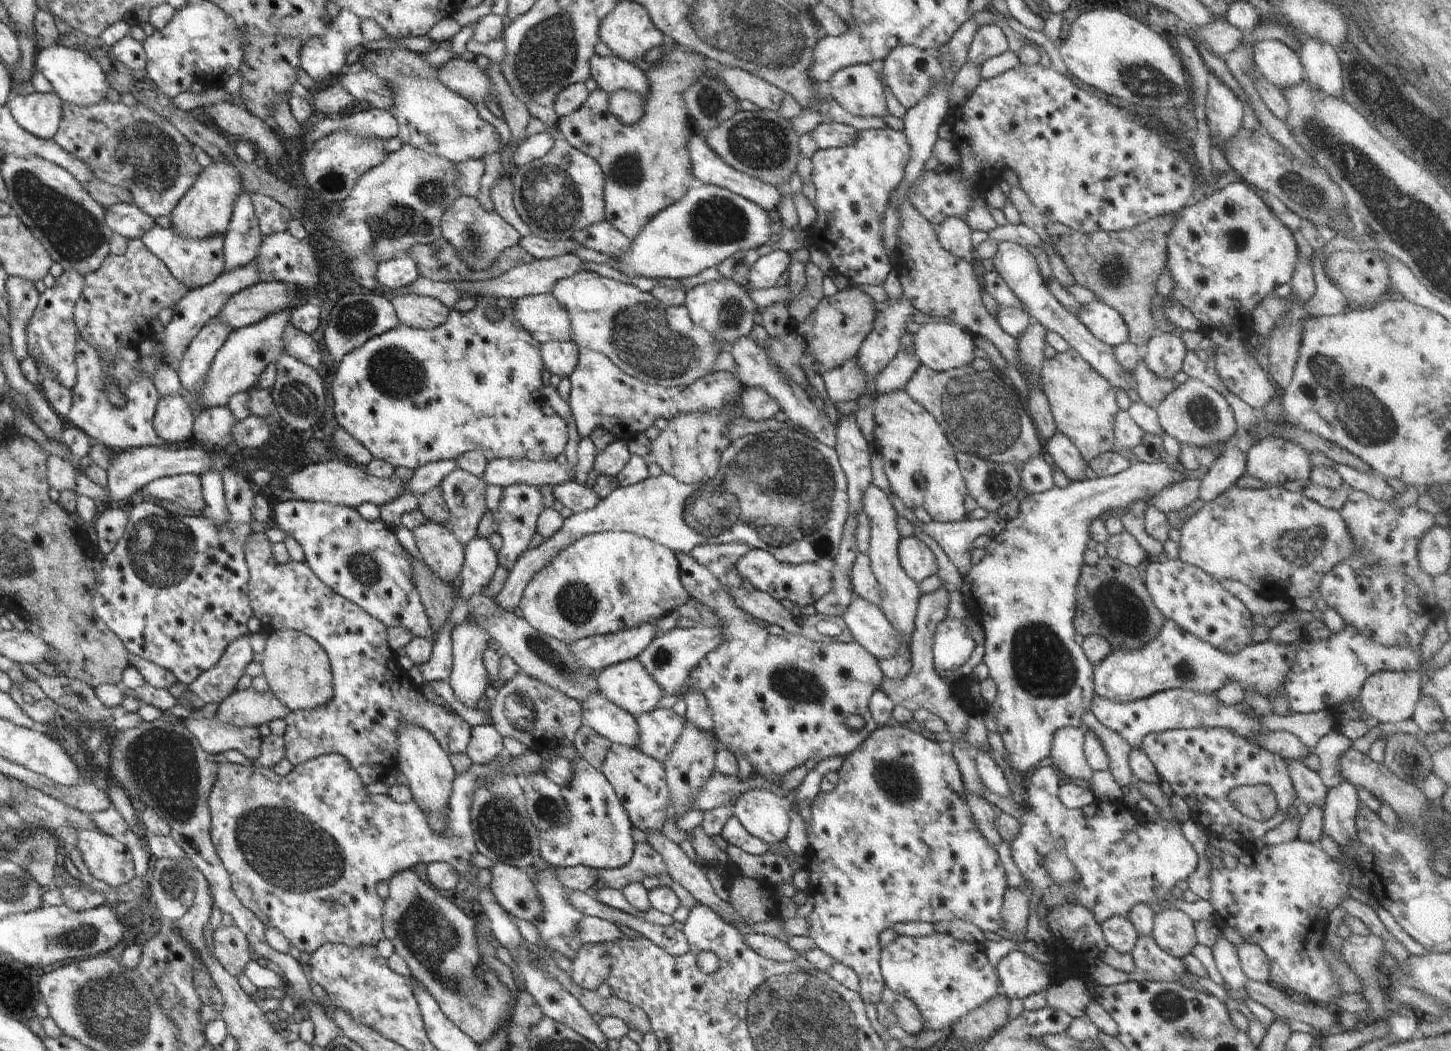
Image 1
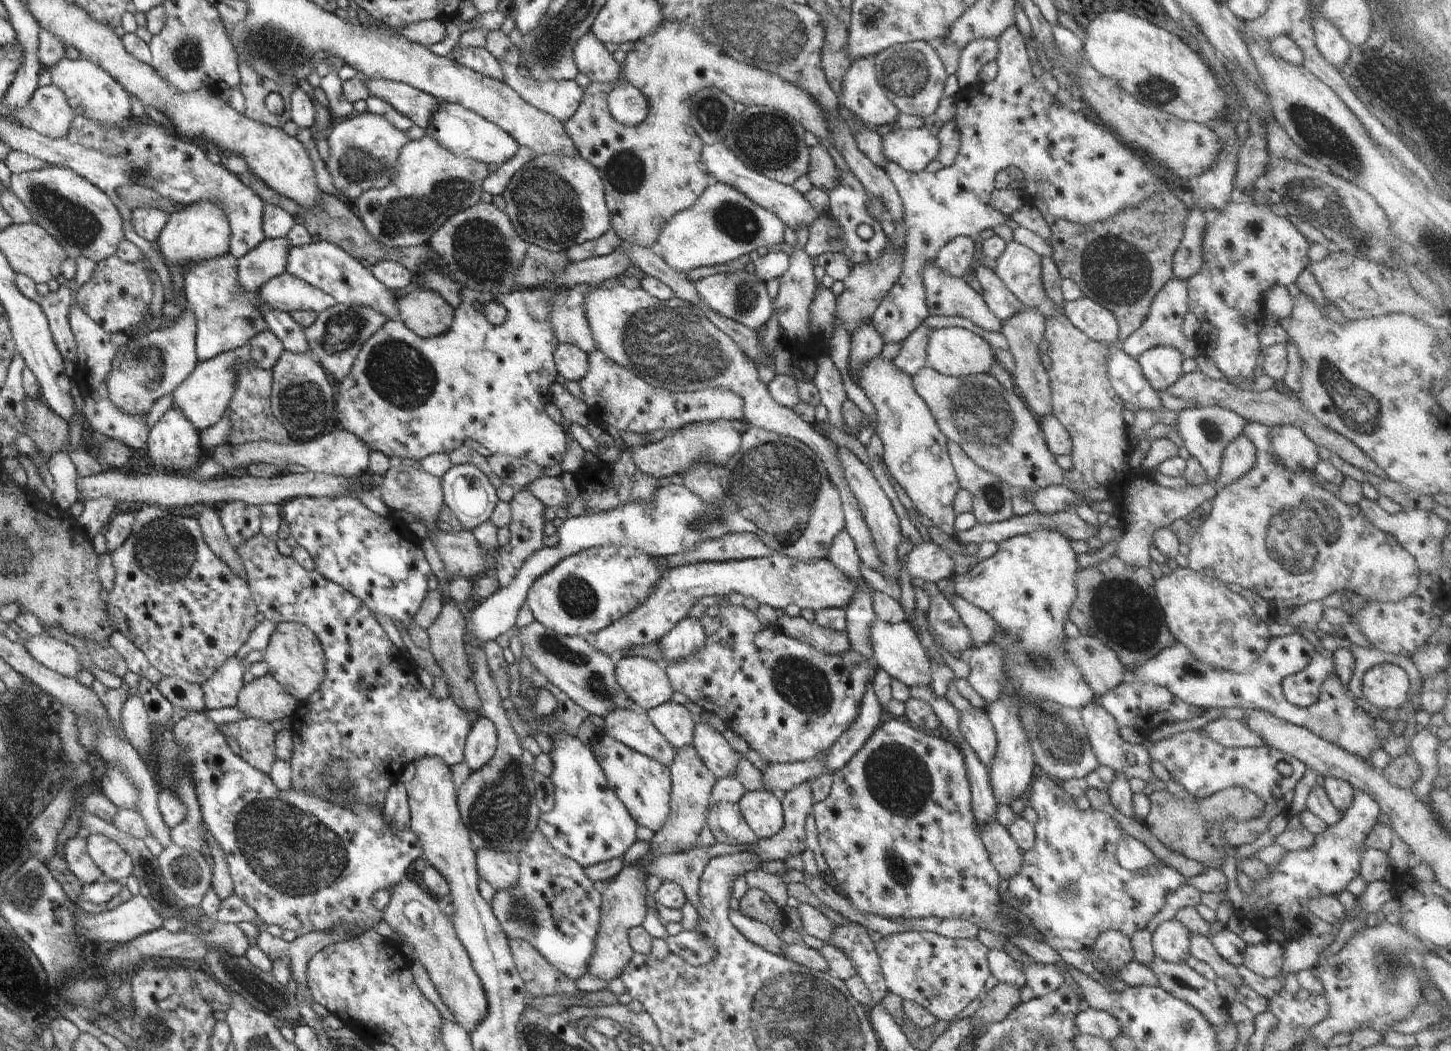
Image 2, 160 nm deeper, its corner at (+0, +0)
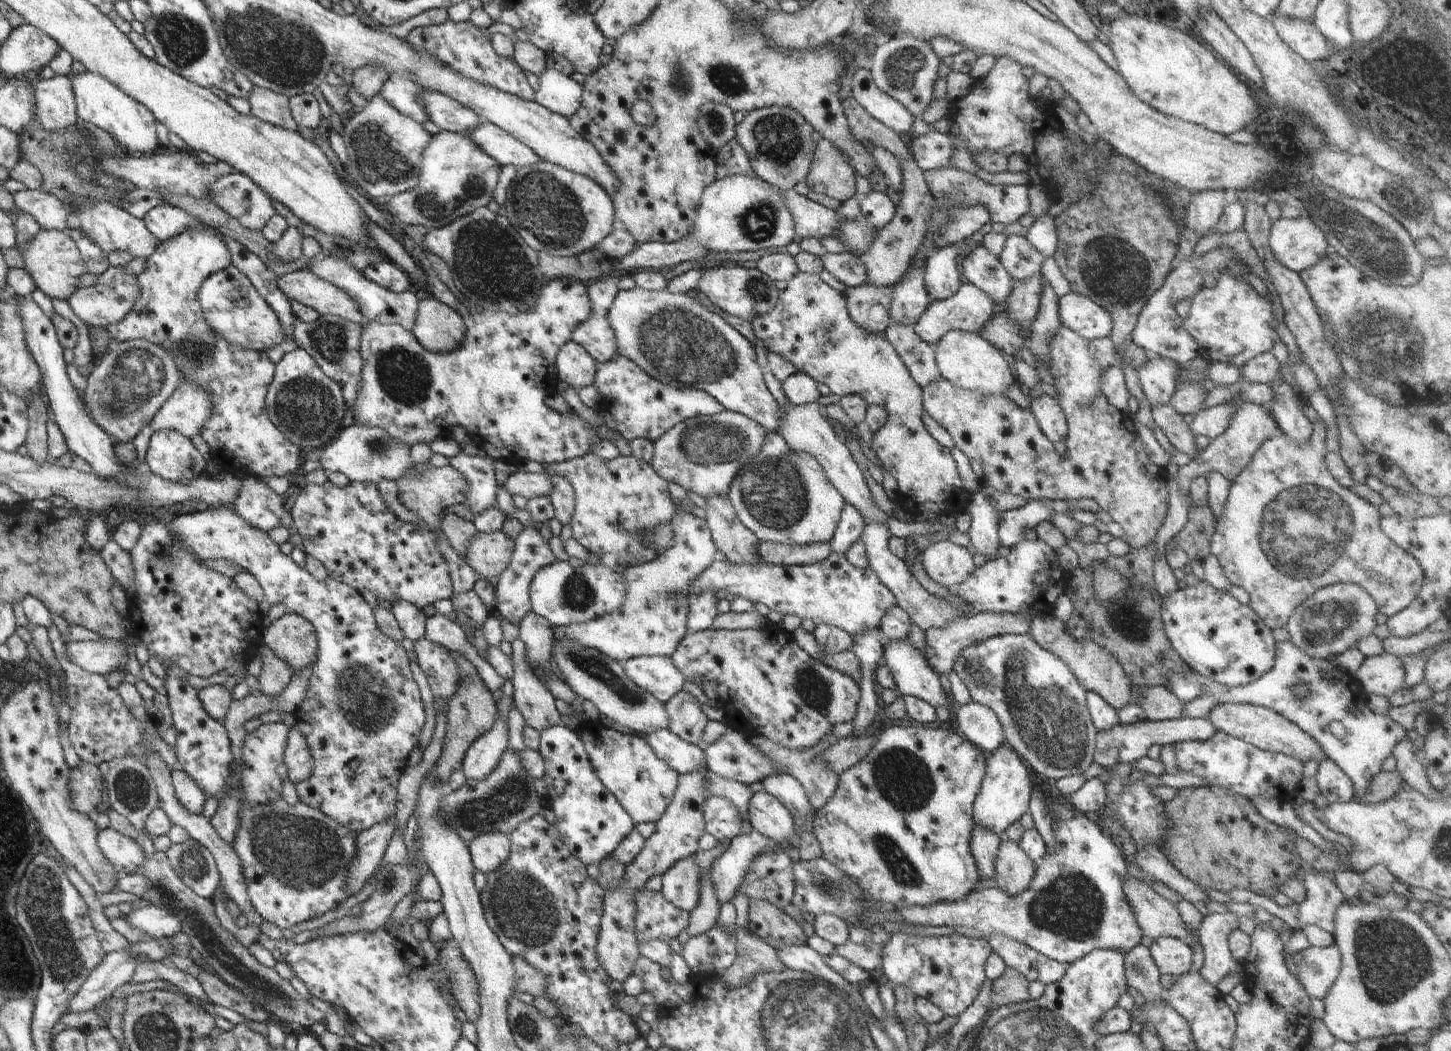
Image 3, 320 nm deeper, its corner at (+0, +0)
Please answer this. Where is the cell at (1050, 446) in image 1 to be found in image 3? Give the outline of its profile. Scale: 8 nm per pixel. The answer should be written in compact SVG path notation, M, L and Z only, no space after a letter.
M1041 394L1031 400L1031 413L1034 413L1041 431L1052 442L1065 442L1069 428L1059 402L1049 394Z

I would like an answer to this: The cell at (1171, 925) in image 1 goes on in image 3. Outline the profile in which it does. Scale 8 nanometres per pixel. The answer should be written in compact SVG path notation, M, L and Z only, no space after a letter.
M1176 937L1157 938L1149 951L1161 974L1182 975L1193 970L1193 950Z

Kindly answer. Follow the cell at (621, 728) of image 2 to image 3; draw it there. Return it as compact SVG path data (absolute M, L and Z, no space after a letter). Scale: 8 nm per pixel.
M657 730L640 735L666 764L677 773L695 773L708 770L703 750L694 743L683 741L668 730Z

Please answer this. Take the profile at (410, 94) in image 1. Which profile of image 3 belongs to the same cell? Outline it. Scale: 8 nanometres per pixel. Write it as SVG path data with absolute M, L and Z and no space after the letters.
M481 122L476 129L466 135L494 157L501 166L512 165L518 168L542 161L531 148L491 122Z

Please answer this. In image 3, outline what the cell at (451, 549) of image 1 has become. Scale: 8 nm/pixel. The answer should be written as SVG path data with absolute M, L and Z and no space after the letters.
M504 531L477 532L467 547L464 560L478 576L494 581L512 560L515 542Z

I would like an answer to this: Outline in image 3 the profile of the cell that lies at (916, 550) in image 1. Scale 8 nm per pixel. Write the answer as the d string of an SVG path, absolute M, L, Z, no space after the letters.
M946 540L931 544L921 553L928 576L949 588L963 583L974 572L976 566L972 557L973 553L967 547Z

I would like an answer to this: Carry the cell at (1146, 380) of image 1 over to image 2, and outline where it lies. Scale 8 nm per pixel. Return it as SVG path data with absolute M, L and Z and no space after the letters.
M1197 370L1189 374L1183 374L1170 388L1160 390L1160 392L1156 392L1156 394L1158 394L1158 398L1160 398L1160 402L1162 402L1162 406L1166 411L1180 412L1180 410L1184 410L1184 408L1193 410L1194 408L1200 408L1200 406L1222 406L1222 408L1238 414L1238 416L1247 422L1254 422L1270 429L1286 424L1288 424L1288 426L1296 426L1296 428L1300 428L1303 434L1306 434L1317 447L1325 447L1335 452L1348 464L1364 472L1372 472L1372 474L1377 478L1382 478L1382 480L1389 480L1386 472L1384 472L1380 466L1377 466L1374 461L1370 460L1358 446L1355 446L1350 440L1346 440L1346 438L1336 434L1336 432L1328 430L1326 426L1322 426L1312 414L1306 412L1306 408L1302 406L1302 402L1300 402L1298 398L1294 398L1293 400L1274 388L1265 390L1264 392L1243 391L1237 389L1235 386L1230 386L1230 382L1213 380Z

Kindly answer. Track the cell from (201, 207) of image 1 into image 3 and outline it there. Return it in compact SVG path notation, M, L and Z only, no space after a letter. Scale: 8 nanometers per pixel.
M207 226L206 231L189 229L174 238L161 241L154 254L145 260L144 270L135 276L139 299L120 322L104 328L116 343L144 339L161 346L172 355L184 380L209 392L213 409L199 434L200 438L210 446L212 460L222 462L222 471L236 475L284 476L286 478L294 474L303 463L300 460L300 447L291 443L274 426L274 423L270 422L267 413L265 396L274 378L275 363L264 351L242 348L228 342L222 335L216 334L206 322L199 303L198 291L202 282L211 274L220 272L230 265L232 265L230 251L214 228Z

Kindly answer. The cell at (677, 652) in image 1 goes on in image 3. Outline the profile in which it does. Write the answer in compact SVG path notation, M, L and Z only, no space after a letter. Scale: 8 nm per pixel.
M704 591L689 596L689 617L687 632L708 631L713 625L718 612L719 599L714 591Z

